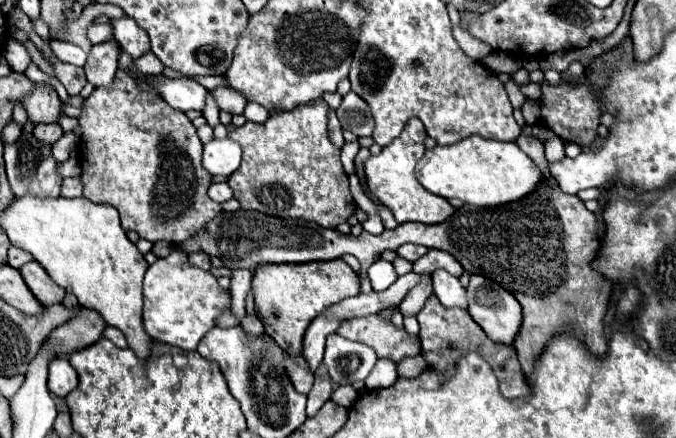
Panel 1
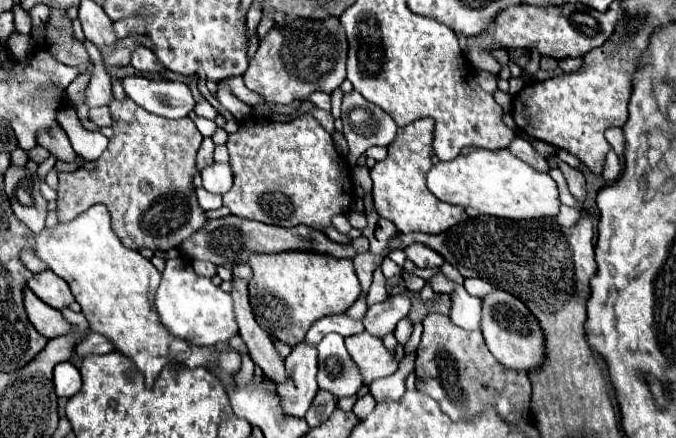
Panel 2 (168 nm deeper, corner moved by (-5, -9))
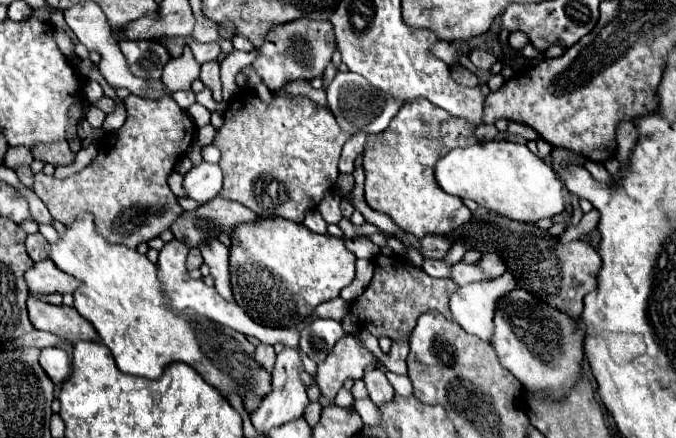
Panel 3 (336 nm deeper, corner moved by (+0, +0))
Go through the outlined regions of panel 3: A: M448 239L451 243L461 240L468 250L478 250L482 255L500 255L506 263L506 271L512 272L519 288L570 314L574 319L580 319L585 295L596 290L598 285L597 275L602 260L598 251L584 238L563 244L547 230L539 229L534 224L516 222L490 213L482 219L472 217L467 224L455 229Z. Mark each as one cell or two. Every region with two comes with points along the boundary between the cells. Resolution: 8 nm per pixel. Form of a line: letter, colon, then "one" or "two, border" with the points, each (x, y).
A: one

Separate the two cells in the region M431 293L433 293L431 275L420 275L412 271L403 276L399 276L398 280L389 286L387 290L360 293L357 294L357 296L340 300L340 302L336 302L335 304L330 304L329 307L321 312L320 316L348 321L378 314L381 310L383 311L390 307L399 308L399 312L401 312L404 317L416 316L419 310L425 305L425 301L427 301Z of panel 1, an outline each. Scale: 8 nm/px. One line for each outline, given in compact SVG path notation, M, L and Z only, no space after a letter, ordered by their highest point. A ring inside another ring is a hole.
M412 271L399 276L398 280L387 290L360 293L330 304L320 316L348 321L378 314L386 308L396 307L405 298L407 292L419 283L422 283L421 275Z
M422 274L421 279L422 283L407 292L402 302L396 306L404 317L416 316L425 305L427 298L433 293L431 275Z

